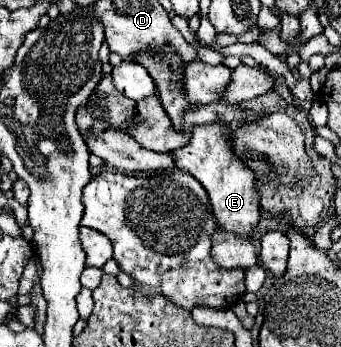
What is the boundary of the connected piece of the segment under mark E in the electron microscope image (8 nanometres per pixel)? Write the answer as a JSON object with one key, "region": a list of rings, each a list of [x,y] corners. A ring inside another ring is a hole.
{"region":[[[222,122],[194,126],[188,146],[174,152],[176,166],[192,174],[208,192],[212,212],[216,214],[216,224],[222,232],[232,232],[242,238],[250,238],[260,222],[260,198],[256,190],[256,178],[232,152],[230,146],[230,126]]]}

